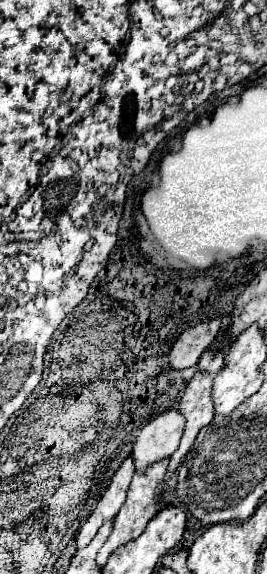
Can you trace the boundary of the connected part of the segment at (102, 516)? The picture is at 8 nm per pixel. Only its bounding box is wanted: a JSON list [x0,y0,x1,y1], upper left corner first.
[77,457,135,549]

